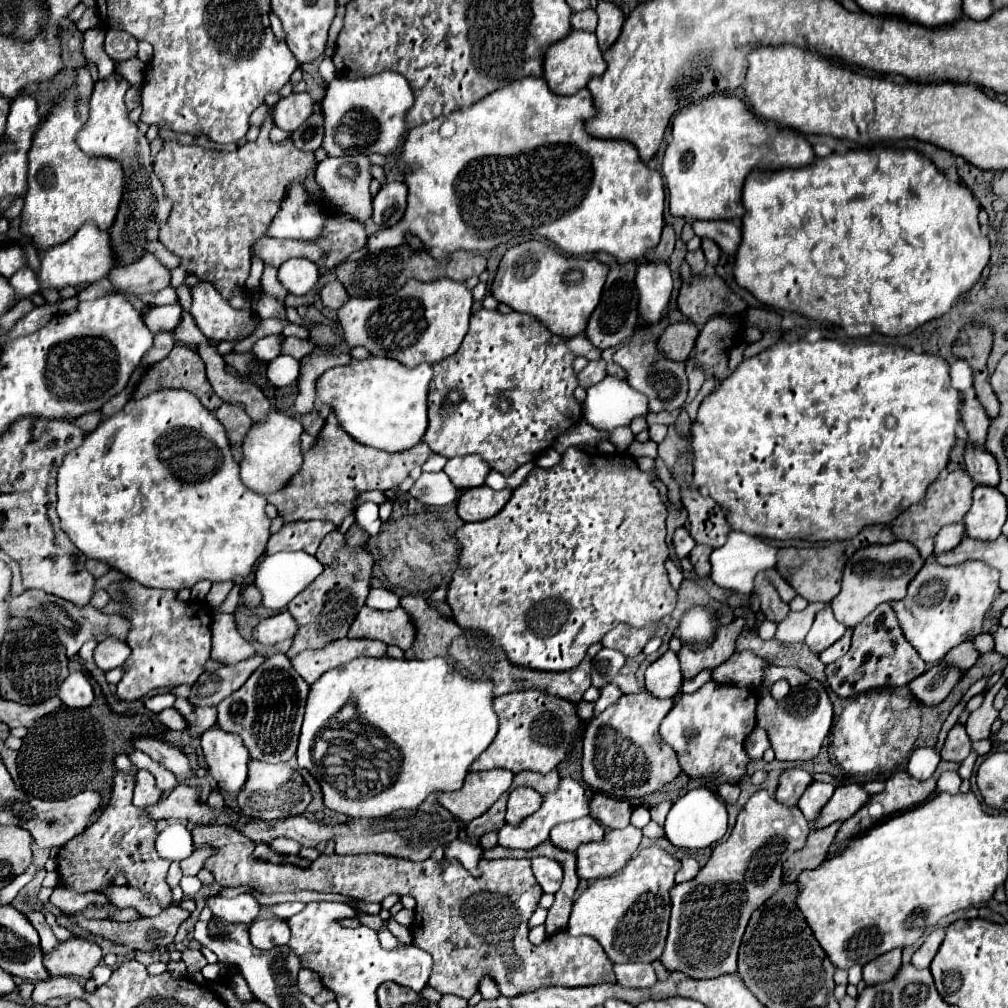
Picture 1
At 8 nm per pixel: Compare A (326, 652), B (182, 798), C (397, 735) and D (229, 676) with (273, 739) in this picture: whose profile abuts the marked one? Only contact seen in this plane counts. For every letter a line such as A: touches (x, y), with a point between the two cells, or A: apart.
A: touches (296, 672)
B: apart
C: touches (302, 720)
D: touches (246, 680)

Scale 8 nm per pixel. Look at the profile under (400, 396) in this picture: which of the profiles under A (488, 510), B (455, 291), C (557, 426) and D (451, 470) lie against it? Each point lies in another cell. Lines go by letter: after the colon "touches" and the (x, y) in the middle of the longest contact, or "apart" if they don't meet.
A: apart
B: touches (400, 361)
C: touches (427, 402)
D: apart

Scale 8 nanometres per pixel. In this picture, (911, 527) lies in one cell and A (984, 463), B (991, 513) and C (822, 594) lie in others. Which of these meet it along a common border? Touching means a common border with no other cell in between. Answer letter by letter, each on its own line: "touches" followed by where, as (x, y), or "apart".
A: touches (969, 476)
B: touches (971, 503)
C: touches (892, 531)

